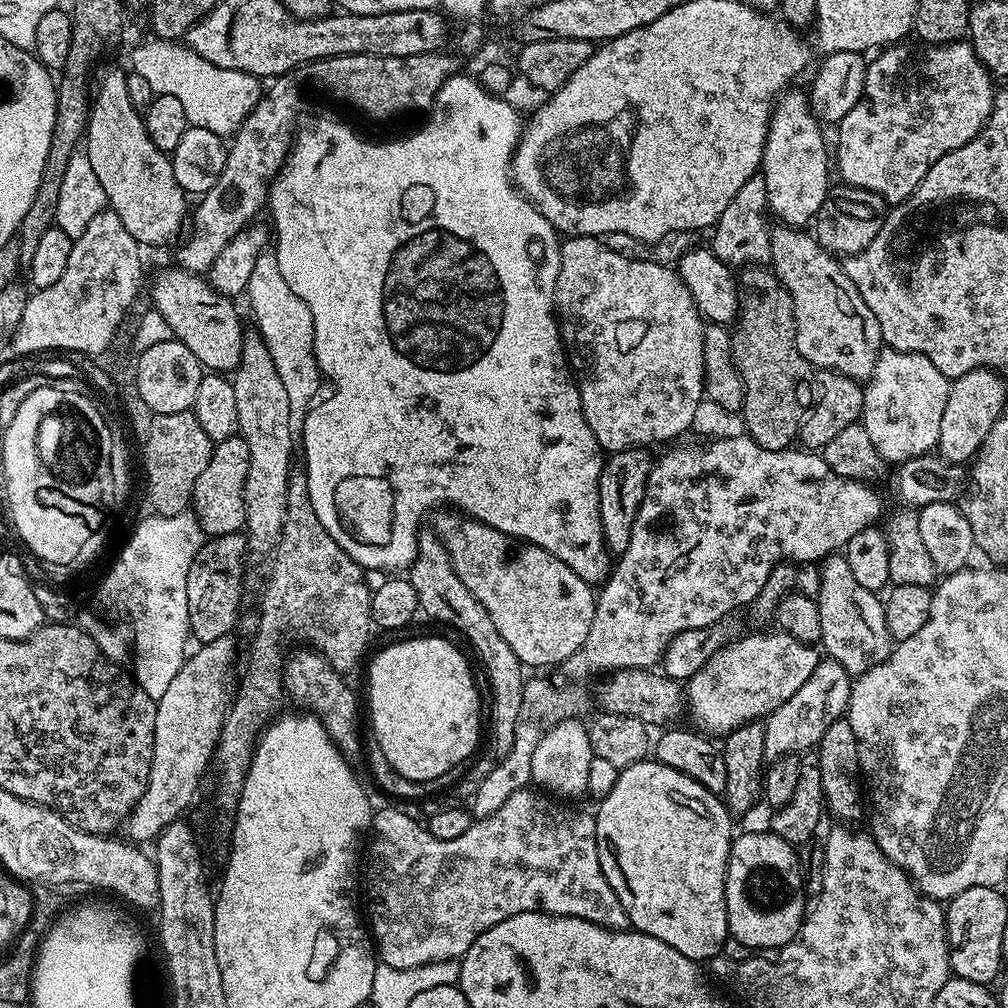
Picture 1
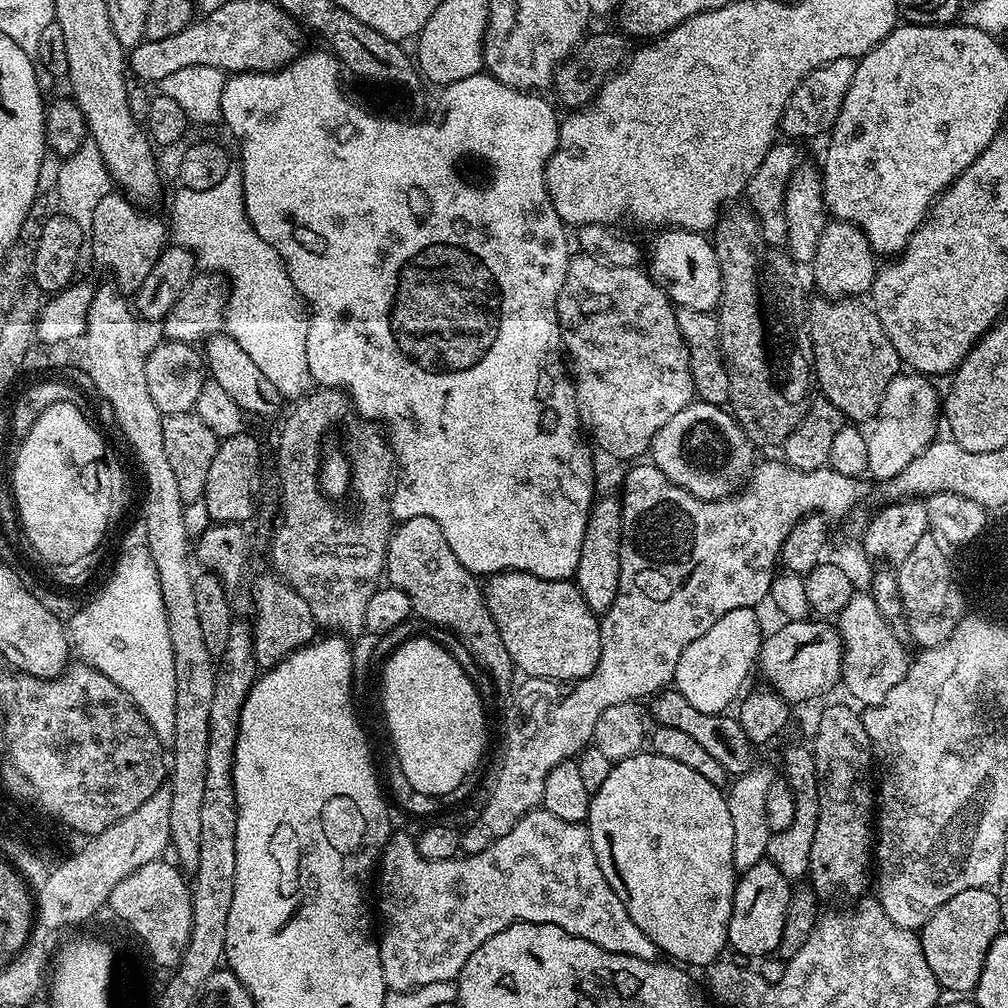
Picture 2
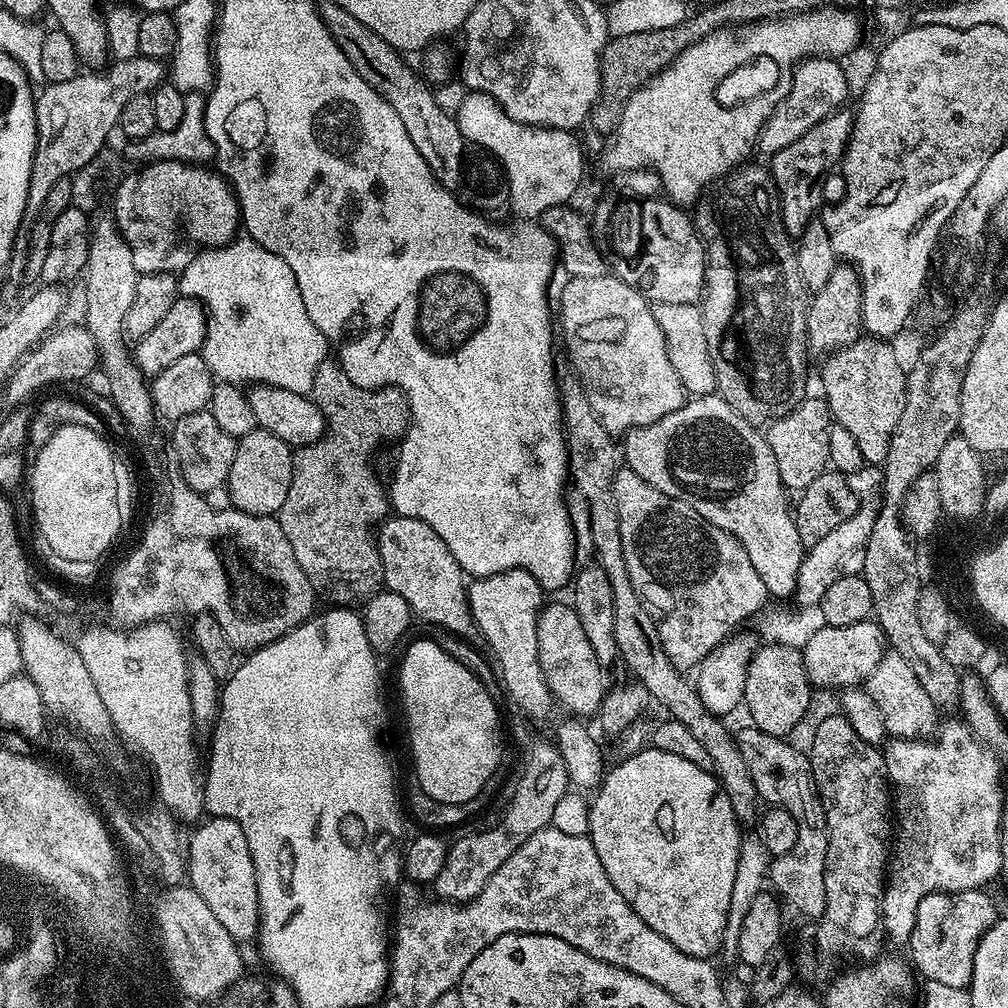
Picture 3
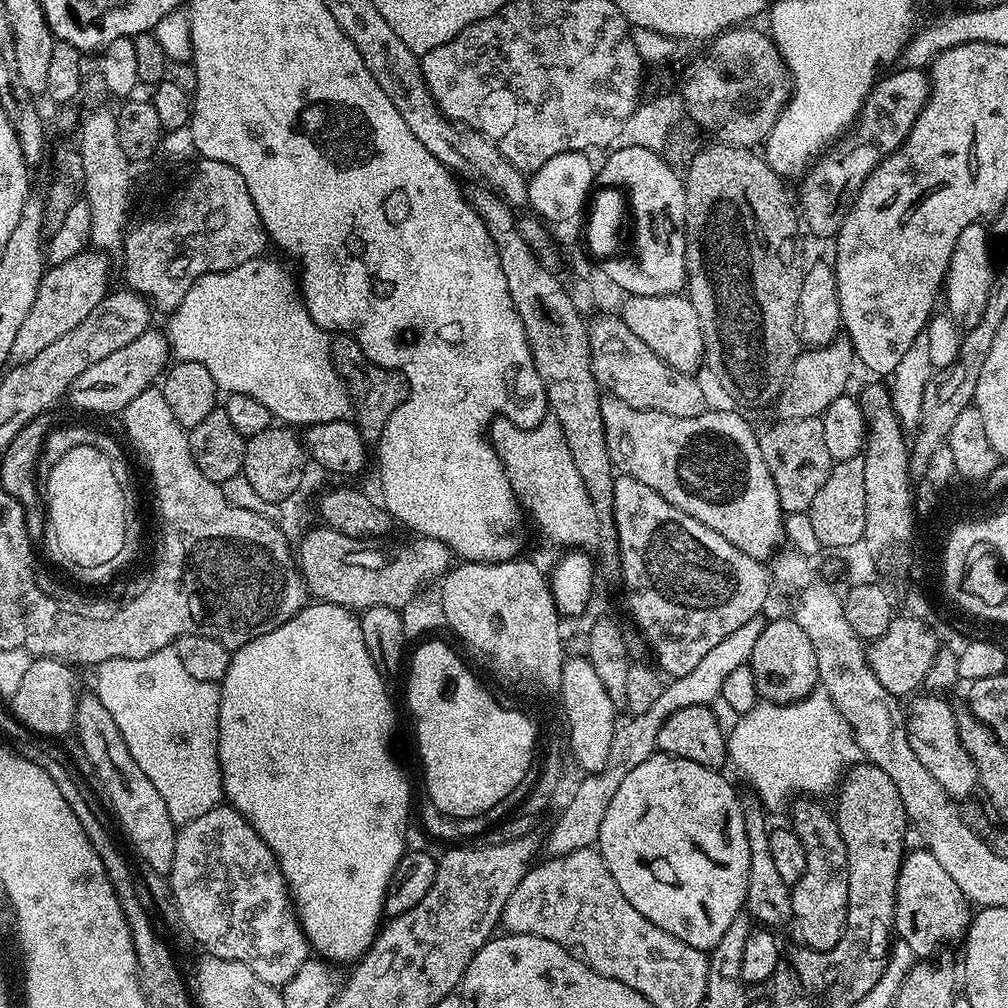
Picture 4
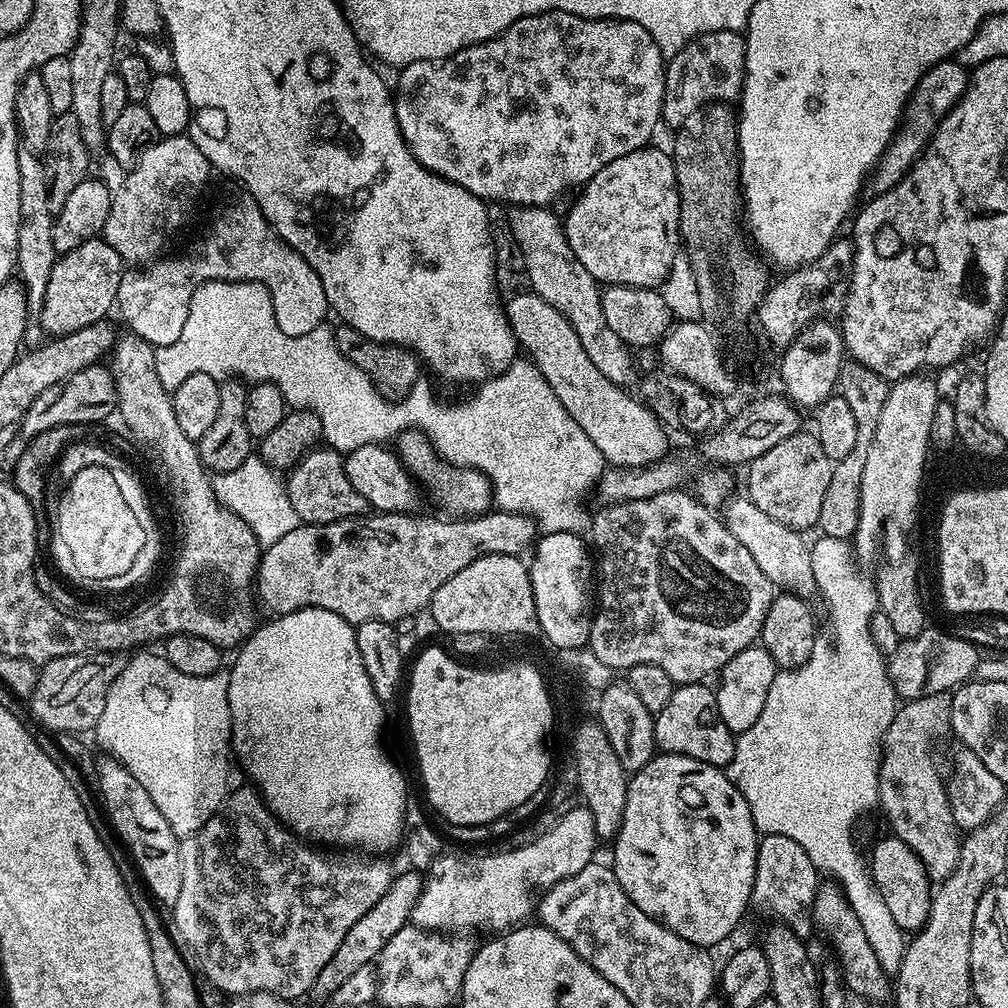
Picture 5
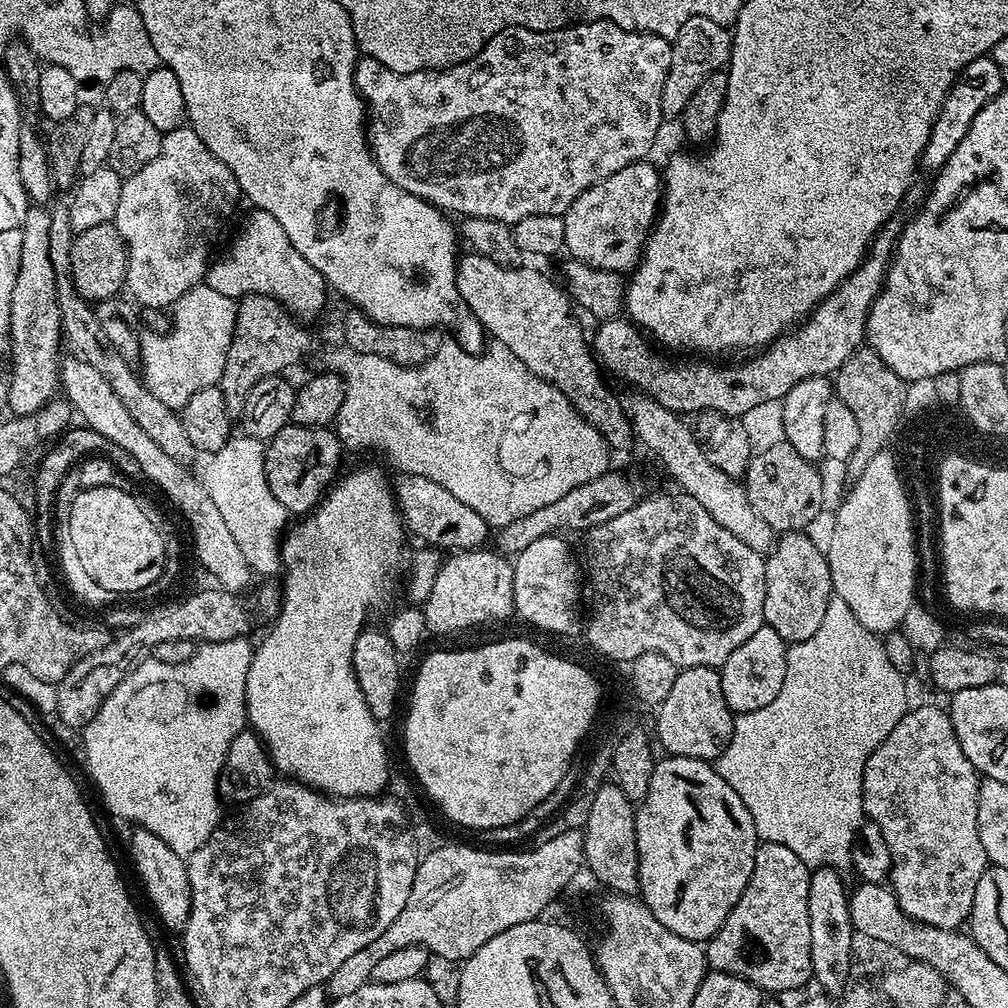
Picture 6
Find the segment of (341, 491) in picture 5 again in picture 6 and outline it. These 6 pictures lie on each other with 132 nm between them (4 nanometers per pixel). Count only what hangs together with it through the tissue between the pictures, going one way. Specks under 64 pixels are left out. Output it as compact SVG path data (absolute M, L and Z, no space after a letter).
M288 424L266 444L265 476L270 493L289 514L311 513L341 471L340 452L340 438L331 427L307 428L304 424Z

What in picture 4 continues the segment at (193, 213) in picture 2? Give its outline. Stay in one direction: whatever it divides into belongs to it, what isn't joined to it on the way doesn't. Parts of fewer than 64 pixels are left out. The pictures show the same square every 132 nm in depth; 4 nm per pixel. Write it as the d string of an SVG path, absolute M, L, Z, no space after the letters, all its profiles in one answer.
M261 258L251 260L250 262L242 262L242 266L234 266L234 270L226 270L225 272L211 272L202 278L198 278L190 286L190 290L186 290L186 298L182 298L182 302L177 308L171 309L168 320L168 328L166 327L166 335L168 337L168 346L171 355L177 361L185 360L186 362L202 362L202 366L206 366L206 370L210 370L210 378L214 378L217 389L223 390L225 393L231 394L250 394L254 398L258 398L258 402L262 402L262 406L266 406L266 410L270 410L270 414L280 422L288 426L307 426L309 424L321 424L322 422L334 422L335 420L347 420L353 411L354 405L350 395L349 385L345 384L344 377L334 366L332 361L332 336L325 332L324 329L318 327L310 318L308 311L304 309L303 299L298 297L298 288L288 277L288 272L280 264L275 264L269 258Z

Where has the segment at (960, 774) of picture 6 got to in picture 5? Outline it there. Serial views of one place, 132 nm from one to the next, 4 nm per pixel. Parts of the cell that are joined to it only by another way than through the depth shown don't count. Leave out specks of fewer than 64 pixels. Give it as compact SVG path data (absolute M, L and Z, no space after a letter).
M939 692L929 696L920 696L917 700L901 703L896 709L894 722L884 735L884 742L880 754L880 773L878 774L879 811L884 811L888 819L891 835L898 837L924 863L924 869L929 881L943 882L956 869L960 857L961 833L958 831L950 802L948 801L948 785L945 773L940 773L936 765L936 743L940 736L948 736L952 722L952 697L949 693Z

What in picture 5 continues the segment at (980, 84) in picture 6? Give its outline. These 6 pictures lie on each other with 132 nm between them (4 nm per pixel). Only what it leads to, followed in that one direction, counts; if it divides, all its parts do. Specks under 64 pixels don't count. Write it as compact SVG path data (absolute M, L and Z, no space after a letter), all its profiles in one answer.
M949 58L930 66L926 74L918 82L918 86L912 92L908 104L904 107L904 117L900 120L895 136L888 144L882 158L872 169L867 181L866 188L872 196L881 196L886 190L890 190L914 166L914 162L924 152L925 147L932 135L936 132L946 114L962 97L970 83L970 72L967 67L959 63L956 58Z

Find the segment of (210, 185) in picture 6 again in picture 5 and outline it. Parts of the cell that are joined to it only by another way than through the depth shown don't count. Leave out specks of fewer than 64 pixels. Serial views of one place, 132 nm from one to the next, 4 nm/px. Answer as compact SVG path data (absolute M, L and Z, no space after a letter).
M187 134L182 136L165 136L157 139L140 153L133 168L129 169L126 178L113 189L110 218L101 232L104 241L118 251L120 259L127 265L140 266L151 263L161 255L168 244L168 239L187 222L190 212L196 208L204 187L208 184L208 175L214 169L208 163L206 154L194 146Z

